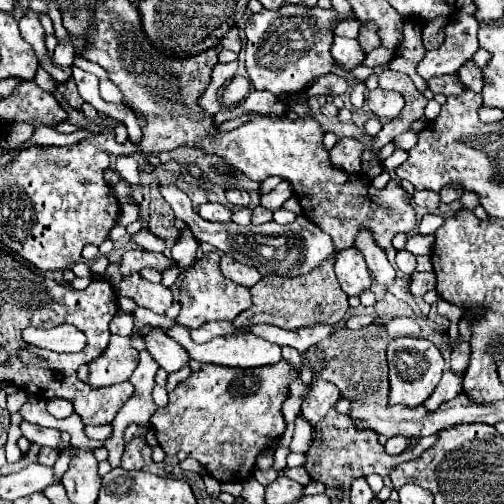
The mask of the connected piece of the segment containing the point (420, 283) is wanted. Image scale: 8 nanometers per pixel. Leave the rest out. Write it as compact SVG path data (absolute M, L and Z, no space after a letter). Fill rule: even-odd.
M413 273L409 291L417 297L423 297L427 291L435 289L435 273Z

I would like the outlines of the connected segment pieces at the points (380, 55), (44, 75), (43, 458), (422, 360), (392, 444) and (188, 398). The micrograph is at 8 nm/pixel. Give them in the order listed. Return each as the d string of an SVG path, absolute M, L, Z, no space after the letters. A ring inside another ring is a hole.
M377 47L377 49L373 49L371 53L367 53L367 55L365 55L363 65L367 65L367 67L375 67L375 65L387 65L387 63L391 61L391 57L393 57L393 55L391 55L391 51Z
M37 69L37 75L35 75L35 83L43 89L43 91L49 91L49 93L53 93L57 88L57 81L45 71L45 69Z
M41 447L41 451L39 451L39 463L43 463L43 465L55 465L57 457L59 457L59 451L53 447Z
M419 337L393 339L387 347L387 361L389 361L389 381L391 381L389 401L391 405L403 403L409 407L421 405L433 393L445 367L441 351L429 339L419 339Z
M395 435L395 437L391 437L389 441L387 441L387 453L391 453L391 455L397 455L397 453L401 453L403 449L407 447L407 437L403 437L403 435Z
M285 359L259 369L201 365L199 373L169 393L169 405L151 417L161 449L165 455L185 451L187 457L203 463L219 483L247 481L255 471L257 457L277 443L287 429L283 403L295 379L301 379L301 373Z

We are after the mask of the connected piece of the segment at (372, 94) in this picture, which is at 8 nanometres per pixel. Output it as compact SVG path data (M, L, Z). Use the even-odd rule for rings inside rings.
M381 87L369 91L369 95L367 95L367 107L369 107L381 121L391 121L391 119L395 119L395 117L401 113L403 105L405 105L405 101L403 101L403 97L401 97L399 93L395 93L395 91L385 91L385 89L381 89Z

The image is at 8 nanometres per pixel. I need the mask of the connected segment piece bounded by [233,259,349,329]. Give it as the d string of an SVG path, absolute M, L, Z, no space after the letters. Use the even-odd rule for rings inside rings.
M331 259L307 275L299 275L299 277L269 275L269 277L263 277L253 287L257 287L257 295L253 295L253 305L249 309L245 309L239 317L235 317L235 321L233 321L235 327L269 323L269 325L277 325L283 329L297 329L297 327L313 325L319 321L321 323L339 323L345 317L345 313L349 311L347 295L343 293L341 285L335 277ZM319 305L321 305L321 311L317 311Z

